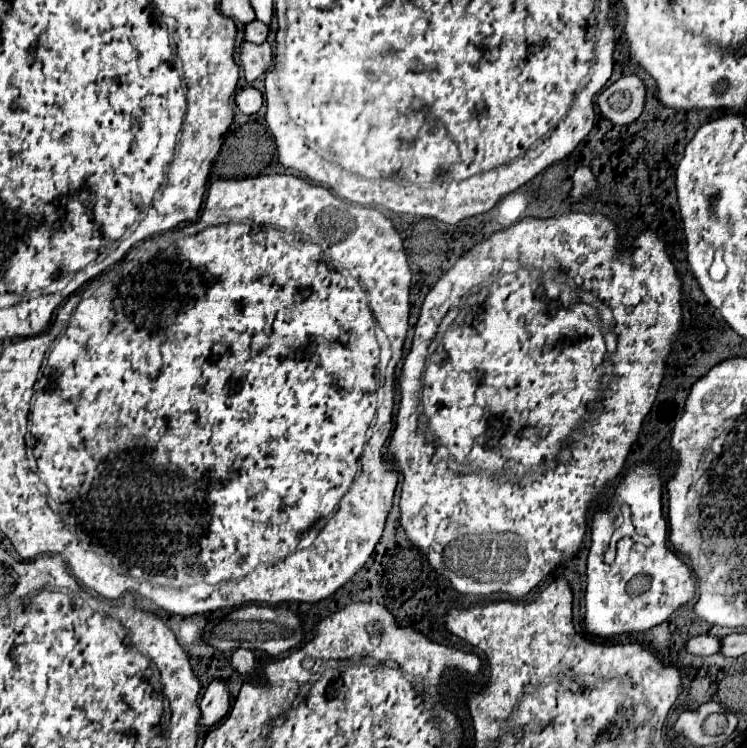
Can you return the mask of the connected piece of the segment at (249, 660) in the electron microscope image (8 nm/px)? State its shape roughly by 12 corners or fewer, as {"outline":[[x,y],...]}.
{"outline":[[237,648],[231,666],[241,674],[255,672],[255,654]]}

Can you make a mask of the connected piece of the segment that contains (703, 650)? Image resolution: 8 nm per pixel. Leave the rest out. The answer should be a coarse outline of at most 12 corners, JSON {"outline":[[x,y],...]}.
{"outline":[[693,636],[685,650],[695,656],[719,652],[719,638]]}

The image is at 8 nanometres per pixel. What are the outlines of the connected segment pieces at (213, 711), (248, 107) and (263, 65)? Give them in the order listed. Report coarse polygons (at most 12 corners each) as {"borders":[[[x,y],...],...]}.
{"borders":[[[215,678],[201,702],[201,724],[217,724],[229,710],[227,680]],[[245,88],[235,102],[243,114],[255,114],[263,96],[257,88]],[[245,42],[241,64],[245,80],[253,82],[273,64],[273,48]]]}

